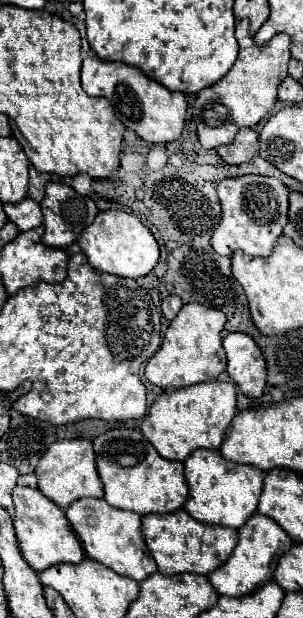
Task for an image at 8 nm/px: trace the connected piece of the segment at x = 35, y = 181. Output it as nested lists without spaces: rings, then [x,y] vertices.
[[[29,167],[29,197],[41,203],[45,195],[45,185],[51,181],[49,173],[37,173],[35,167]]]

